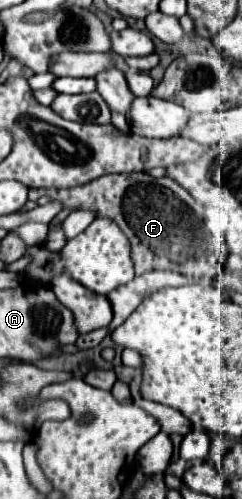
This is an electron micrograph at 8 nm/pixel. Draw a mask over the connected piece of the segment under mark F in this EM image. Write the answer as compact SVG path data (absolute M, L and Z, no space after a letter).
M132 172L132 174L108 174L102 178L96 178L88 184L74 186L74 188L30 188L28 200L38 200L42 196L48 196L52 202L60 202L64 210L92 210L96 212L98 218L110 218L114 220L120 230L126 234L130 240L130 254L134 262L136 274L148 272L148 270L178 270L182 274L190 276L206 276L206 278L216 278L224 266L226 260L226 240L216 240L210 234L210 228L206 228L204 218L206 218L206 208L190 196L188 190L184 190L176 180L166 178L154 178L146 172Z

